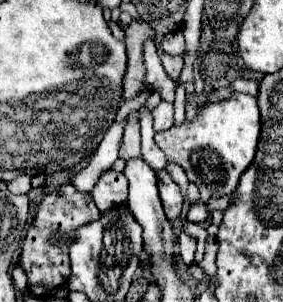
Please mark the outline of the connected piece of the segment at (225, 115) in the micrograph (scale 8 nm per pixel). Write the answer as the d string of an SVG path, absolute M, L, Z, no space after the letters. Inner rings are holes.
M231 94L231 98L221 102L209 102L197 110L193 120L183 120L183 124L173 126L165 132L155 134L157 146L167 154L169 162L183 166L187 178L197 184L201 192L201 204L189 208L187 218L191 222L203 222L209 218L203 202L209 198L231 196L239 182L239 176L253 162L255 148L259 140L259 108L255 96Z

